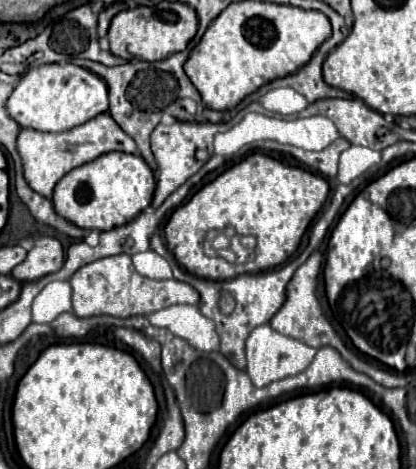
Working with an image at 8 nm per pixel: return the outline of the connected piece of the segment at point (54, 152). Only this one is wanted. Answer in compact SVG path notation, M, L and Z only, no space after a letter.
M101 113L93 119L89 119L87 123L77 125L69 131L61 131L61 133L43 133L43 131L35 131L35 129L21 129L19 139L17 139L17 151L23 159L23 171L25 171L25 179L27 179L29 187L49 199L57 181L71 169L75 169L83 163L89 163L109 151L137 153L137 147L135 147L135 141L125 131L121 131L121 127L111 119L109 113Z

